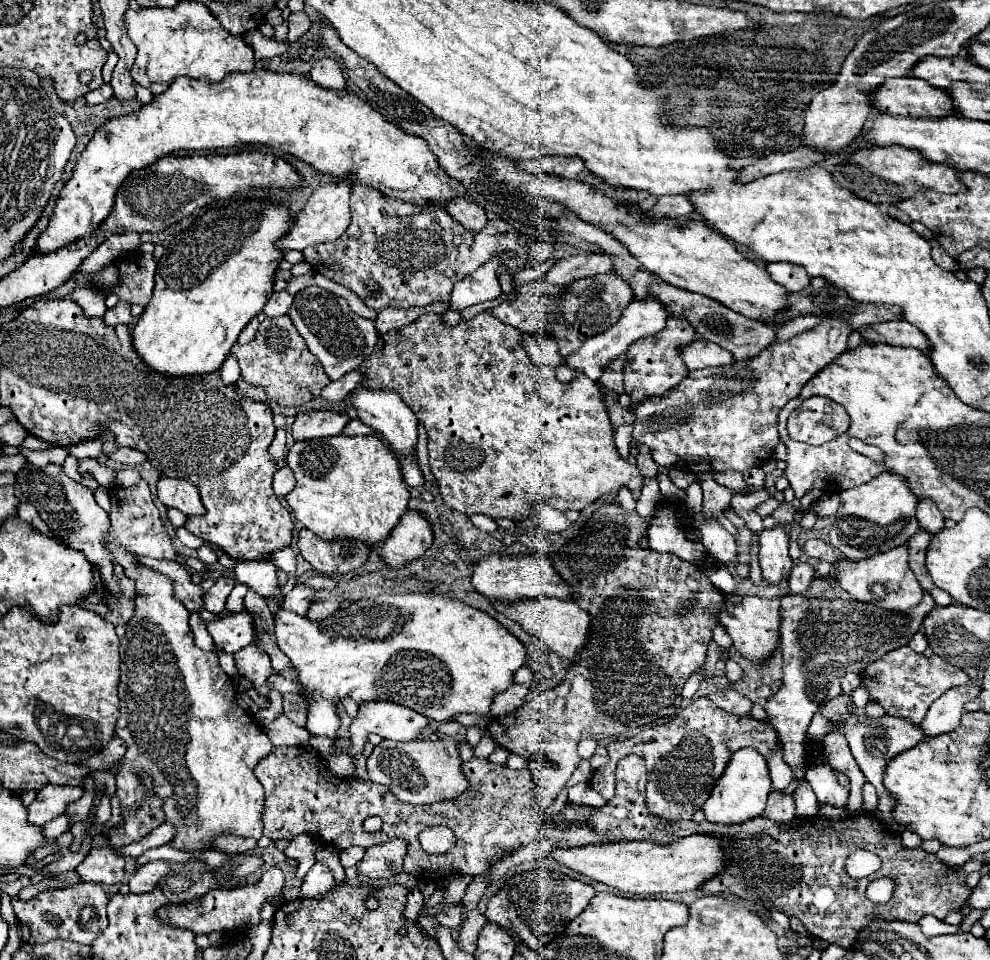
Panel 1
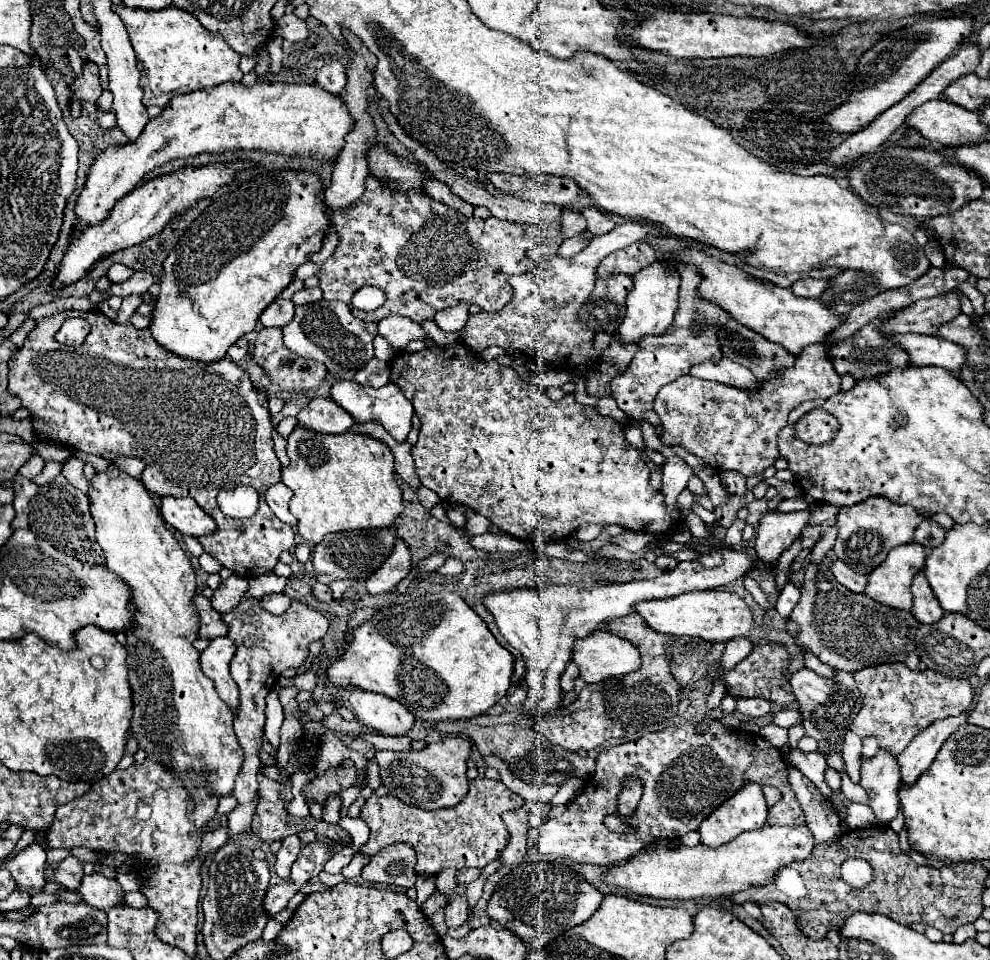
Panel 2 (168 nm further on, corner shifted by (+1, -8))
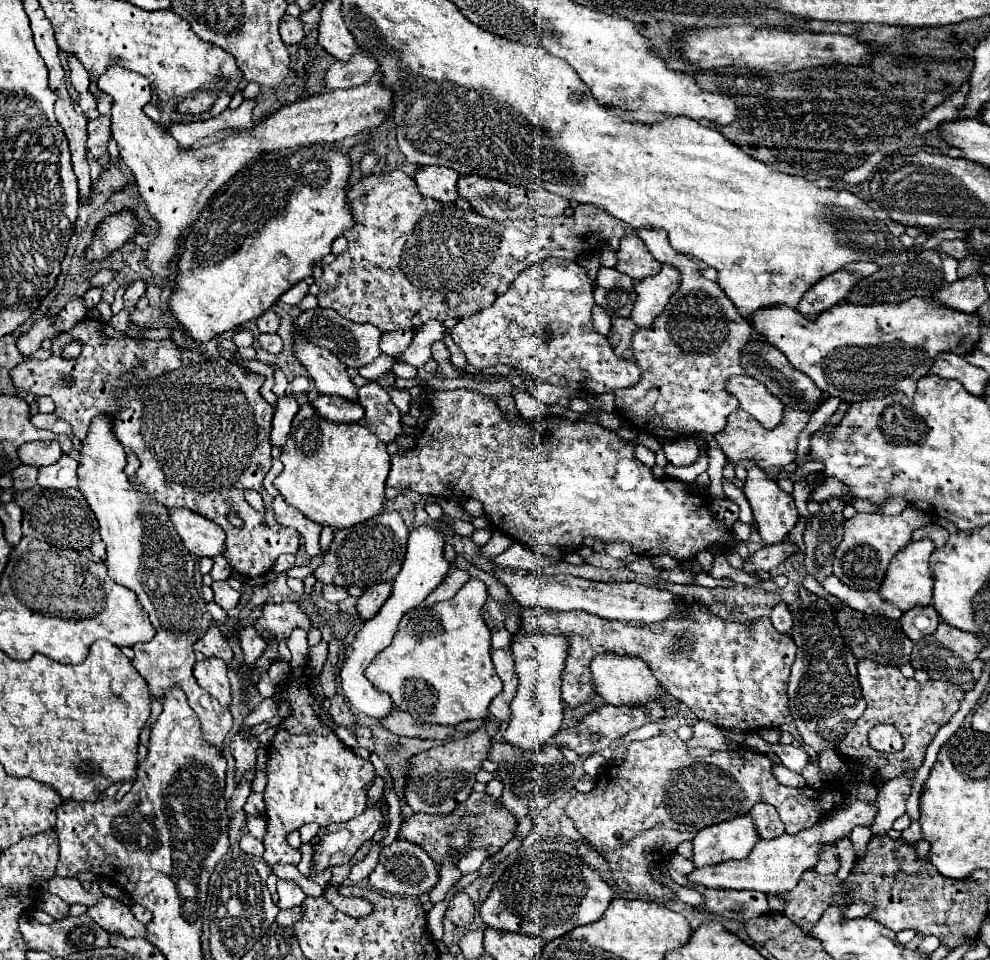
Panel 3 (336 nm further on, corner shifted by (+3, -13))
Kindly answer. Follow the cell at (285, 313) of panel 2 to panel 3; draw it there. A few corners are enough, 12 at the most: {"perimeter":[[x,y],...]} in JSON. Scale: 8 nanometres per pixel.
{"perimeter":[[267,310],[257,318],[259,332],[277,332],[279,316]]}

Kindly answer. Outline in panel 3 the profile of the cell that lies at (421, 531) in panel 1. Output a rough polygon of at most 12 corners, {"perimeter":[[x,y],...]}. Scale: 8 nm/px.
{"perimeter":[[391,582],[375,584],[357,600],[357,614],[369,620],[391,594]]}

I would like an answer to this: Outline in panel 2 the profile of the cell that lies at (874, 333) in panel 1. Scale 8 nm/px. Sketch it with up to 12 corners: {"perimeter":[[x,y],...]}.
{"perimeter":[[931,335],[889,339],[907,351],[911,365],[937,365],[957,373],[965,363],[959,345]]}

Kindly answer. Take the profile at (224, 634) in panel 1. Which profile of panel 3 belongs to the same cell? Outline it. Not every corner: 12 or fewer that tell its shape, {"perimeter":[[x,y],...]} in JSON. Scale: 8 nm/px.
{"perimeter":[[219,658],[195,664],[195,680],[221,706],[231,704],[227,664]]}

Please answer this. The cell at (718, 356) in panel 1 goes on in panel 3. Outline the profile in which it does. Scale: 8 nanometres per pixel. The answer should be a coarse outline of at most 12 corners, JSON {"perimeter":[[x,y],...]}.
{"perimeter":[[735,376],[727,392],[763,428],[781,424],[785,406],[759,380]]}

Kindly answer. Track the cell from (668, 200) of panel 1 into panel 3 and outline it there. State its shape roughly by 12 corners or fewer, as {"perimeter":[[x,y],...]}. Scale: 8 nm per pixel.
{"perimeter":[[563,258],[457,320],[467,364],[589,394],[639,382]]}

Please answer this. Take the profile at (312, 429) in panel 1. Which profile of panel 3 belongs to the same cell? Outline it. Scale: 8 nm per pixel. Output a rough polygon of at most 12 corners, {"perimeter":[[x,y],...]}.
{"perimeter":[[321,394],[313,406],[331,422],[359,422],[359,402]]}

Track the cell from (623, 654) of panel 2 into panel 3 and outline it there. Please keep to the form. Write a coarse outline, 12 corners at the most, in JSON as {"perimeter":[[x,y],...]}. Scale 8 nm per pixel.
{"perimeter":[[601,654],[597,694],[613,706],[671,702],[639,658]]}

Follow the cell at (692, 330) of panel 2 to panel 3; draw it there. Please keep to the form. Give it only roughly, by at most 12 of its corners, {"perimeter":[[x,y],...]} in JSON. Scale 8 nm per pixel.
{"perimeter":[[637,236],[683,280],[635,330],[637,386],[617,412],[663,442],[713,436],[737,410],[753,328],[717,282]]}

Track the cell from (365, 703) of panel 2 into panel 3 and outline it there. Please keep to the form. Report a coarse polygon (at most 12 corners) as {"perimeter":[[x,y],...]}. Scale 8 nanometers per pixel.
{"perimeter":[[413,528],[389,600],[345,646],[339,672],[351,706],[375,720],[393,710],[363,670],[401,618],[445,580],[445,540]]}

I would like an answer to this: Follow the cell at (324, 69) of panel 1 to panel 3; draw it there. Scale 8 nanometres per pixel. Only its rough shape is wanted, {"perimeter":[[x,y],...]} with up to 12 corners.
{"perimeter":[[359,50],[329,66],[327,88],[353,88],[379,72],[379,62]]}

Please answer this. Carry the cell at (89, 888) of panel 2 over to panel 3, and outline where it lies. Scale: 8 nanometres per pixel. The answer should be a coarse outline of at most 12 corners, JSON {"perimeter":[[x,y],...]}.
{"perimeter":[[103,896],[87,912],[109,934],[145,936],[129,906]]}

